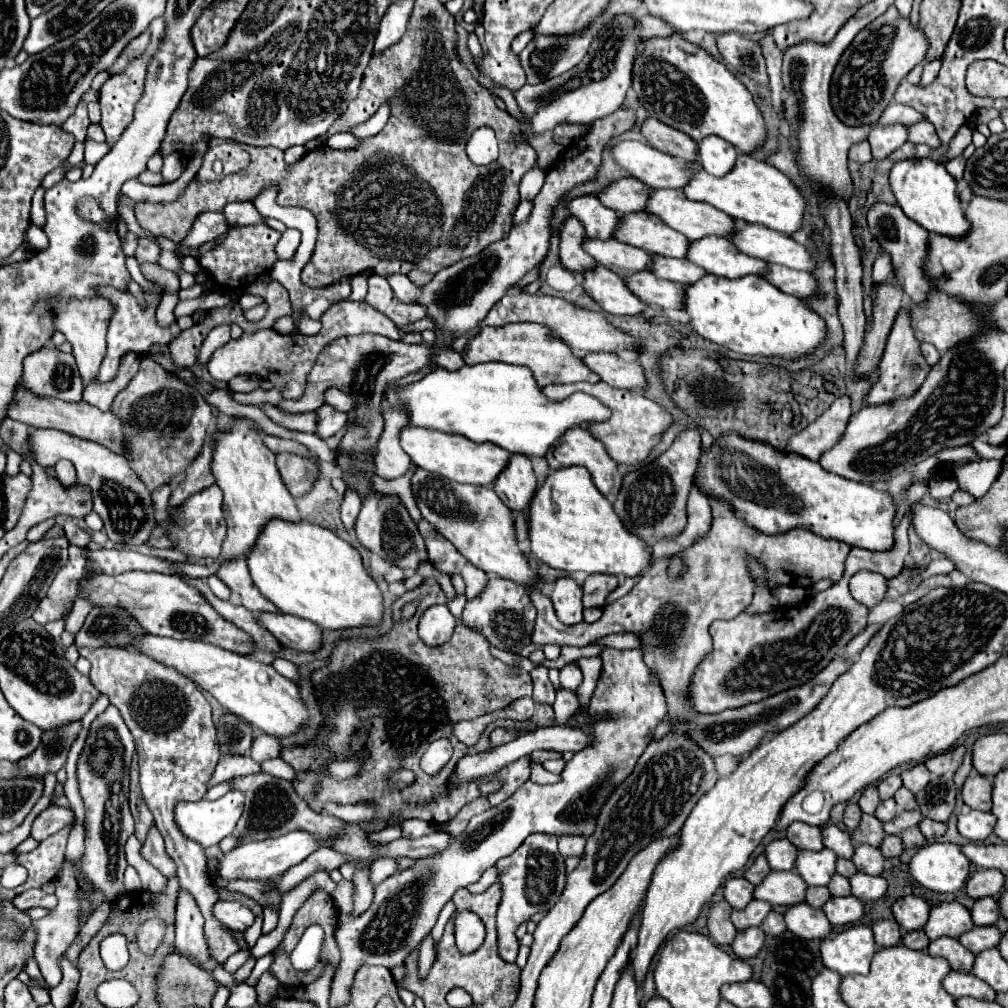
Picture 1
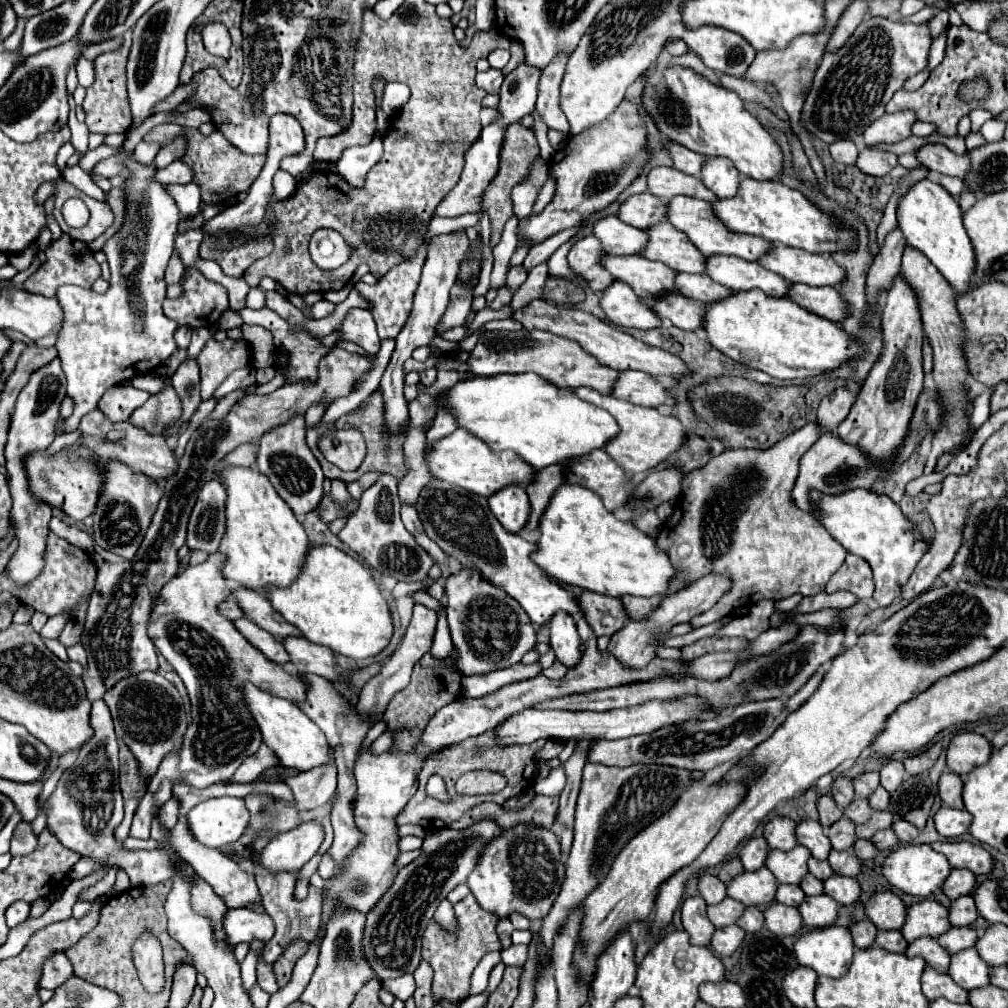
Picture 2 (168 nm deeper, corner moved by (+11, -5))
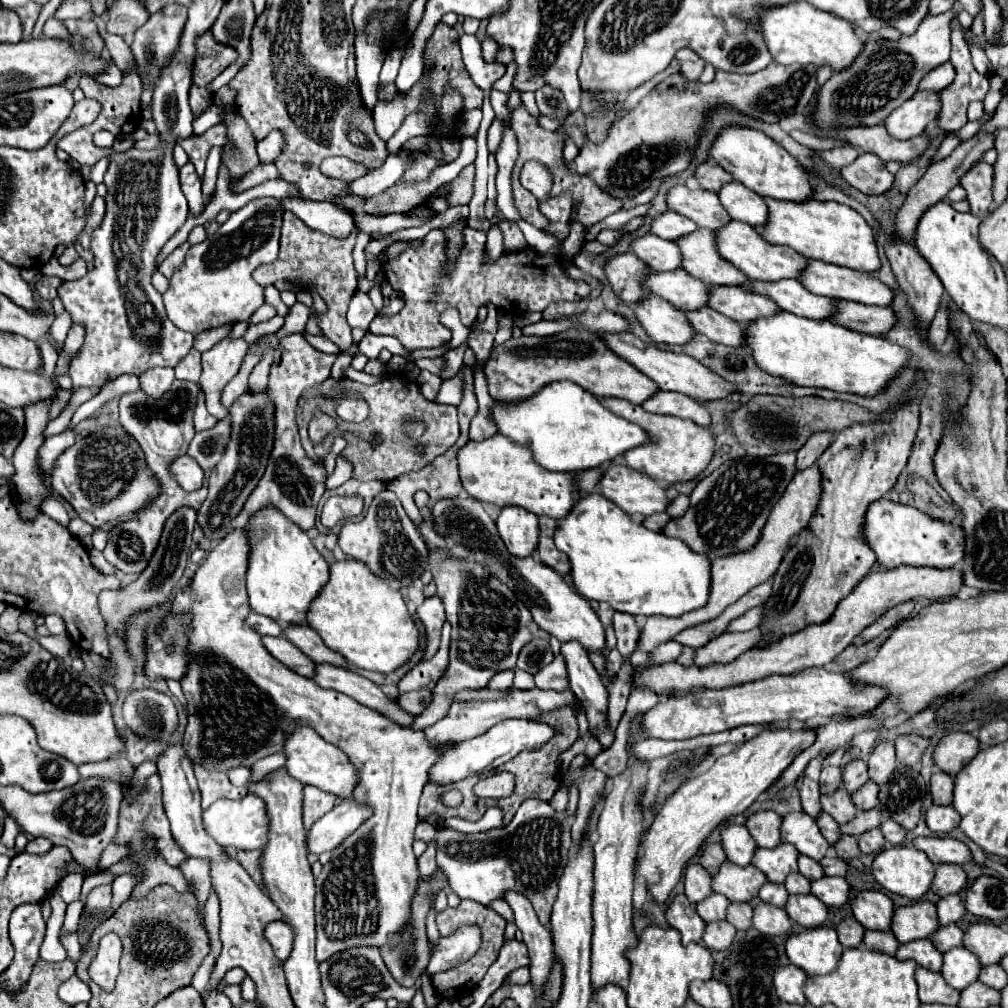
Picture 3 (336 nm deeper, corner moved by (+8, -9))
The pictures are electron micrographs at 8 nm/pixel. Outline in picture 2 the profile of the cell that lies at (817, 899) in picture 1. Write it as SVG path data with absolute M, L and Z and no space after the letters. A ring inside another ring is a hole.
M779 885L777 889L777 901L783 905L797 907L805 899L805 893L799 885Z

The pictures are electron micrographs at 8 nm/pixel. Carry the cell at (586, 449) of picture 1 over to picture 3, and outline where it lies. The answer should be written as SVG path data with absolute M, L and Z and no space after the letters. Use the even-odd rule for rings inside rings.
M610 463L606 467L604 477L600 479L600 489L606 499L614 501L634 519L664 513L670 505L668 491L662 483L640 471L616 463Z

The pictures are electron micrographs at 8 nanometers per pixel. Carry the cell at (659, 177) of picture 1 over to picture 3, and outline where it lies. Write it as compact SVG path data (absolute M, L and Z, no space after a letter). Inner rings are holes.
M676 185L670 189L668 209L692 219L698 227L704 227L710 231L722 229L730 221L716 193L708 193L704 189L692 191L686 185Z

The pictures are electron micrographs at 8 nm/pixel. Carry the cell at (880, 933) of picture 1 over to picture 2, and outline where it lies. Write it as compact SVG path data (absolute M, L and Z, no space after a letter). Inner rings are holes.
M859 921L849 931L853 935L853 941L855 941L857 949L865 949L865 947L871 947L875 943L877 927L871 921Z

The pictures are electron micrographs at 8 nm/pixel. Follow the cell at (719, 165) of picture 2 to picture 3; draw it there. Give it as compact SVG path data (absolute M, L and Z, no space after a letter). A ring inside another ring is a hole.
M738 181L724 185L718 197L732 219L744 221L752 227L762 227L768 223L768 207L764 199L750 189L744 189L744 185L740 185Z

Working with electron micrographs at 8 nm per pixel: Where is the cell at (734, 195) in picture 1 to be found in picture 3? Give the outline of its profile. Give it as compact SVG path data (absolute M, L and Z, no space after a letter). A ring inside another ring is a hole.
M766 199L766 205L770 215L768 215L768 223L762 227L762 235L768 243L786 245L796 249L796 253L808 259L826 261L832 265L840 265L864 273L874 273L882 267L872 229L864 221L864 217L852 207L840 205L836 201L822 203L816 199L808 199L804 203Z

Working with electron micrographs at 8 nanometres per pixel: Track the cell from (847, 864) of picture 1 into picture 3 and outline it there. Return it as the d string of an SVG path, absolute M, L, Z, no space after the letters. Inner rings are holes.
M804 855L798 857L798 871L800 871L808 881L814 881L814 879L818 879L818 877L824 877L824 871L822 871L822 867L818 865L818 861L812 861L810 857L804 857Z

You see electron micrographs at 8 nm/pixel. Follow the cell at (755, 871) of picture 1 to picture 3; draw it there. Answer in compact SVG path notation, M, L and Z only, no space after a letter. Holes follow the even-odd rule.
M708 843L704 847L702 857L700 857L700 865L712 875L712 873L718 871L718 867L720 867L722 861L726 861L726 855L722 851L722 845L720 843Z

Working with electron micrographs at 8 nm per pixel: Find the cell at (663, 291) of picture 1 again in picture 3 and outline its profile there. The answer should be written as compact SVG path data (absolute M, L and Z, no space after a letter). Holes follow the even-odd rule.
M704 307L700 311L690 311L688 319L692 327L700 335L706 335L710 341L730 347L744 347L744 323L732 321L710 307Z

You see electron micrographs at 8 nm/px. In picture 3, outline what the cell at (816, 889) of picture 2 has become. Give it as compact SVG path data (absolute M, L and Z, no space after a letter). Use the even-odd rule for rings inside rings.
M790 873L784 881L788 893L810 893L810 881L800 873Z

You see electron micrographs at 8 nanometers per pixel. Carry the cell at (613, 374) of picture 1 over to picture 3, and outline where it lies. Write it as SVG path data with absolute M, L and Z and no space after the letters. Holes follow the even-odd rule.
M658 391L642 407L650 413L684 417L684 419L690 419L690 421L702 425L702 427L710 425L710 413L706 411L706 407L702 403L686 397L686 395L680 395L680 393Z

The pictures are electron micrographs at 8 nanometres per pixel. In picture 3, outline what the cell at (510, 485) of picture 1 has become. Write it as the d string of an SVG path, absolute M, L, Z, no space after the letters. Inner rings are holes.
M504 507L496 521L498 533L514 557L530 557L538 547L538 517L520 507Z

